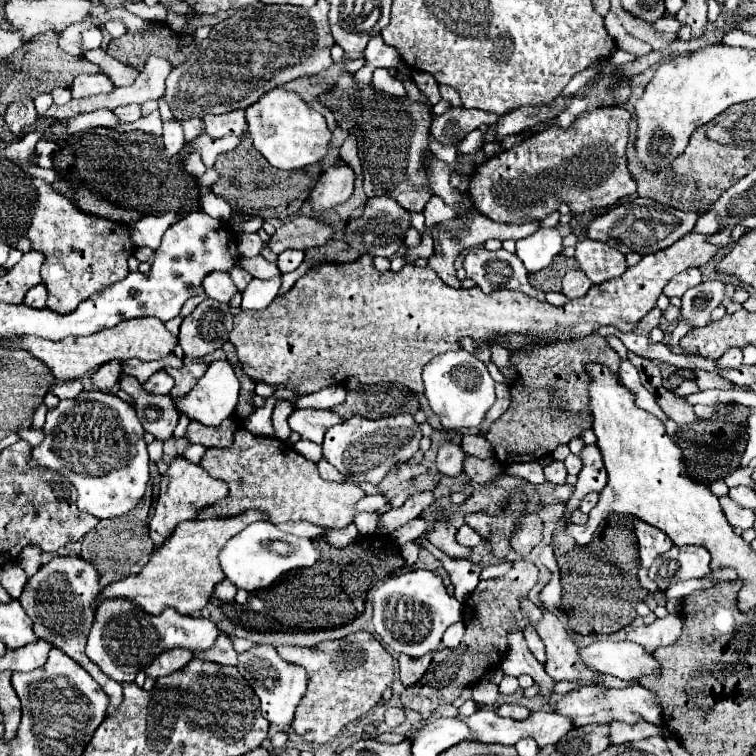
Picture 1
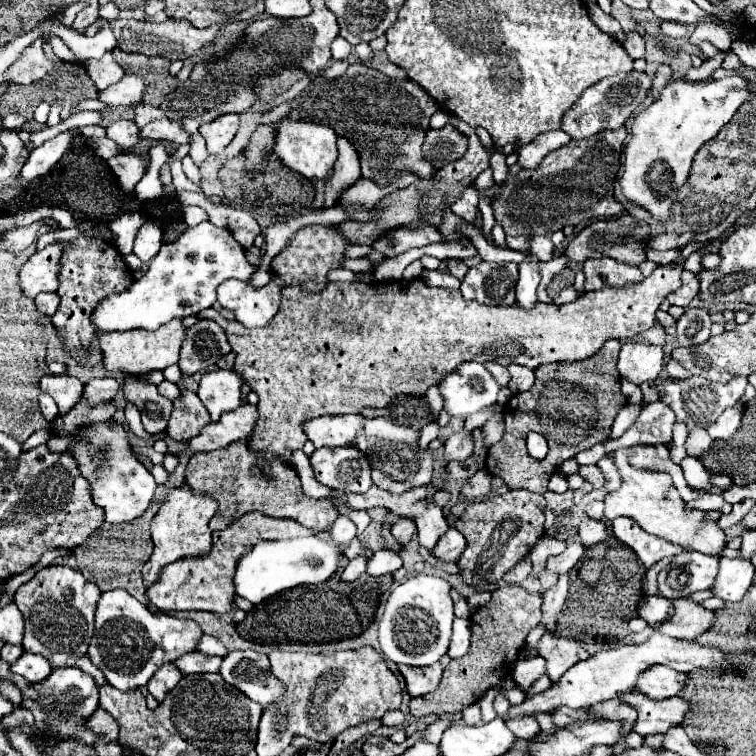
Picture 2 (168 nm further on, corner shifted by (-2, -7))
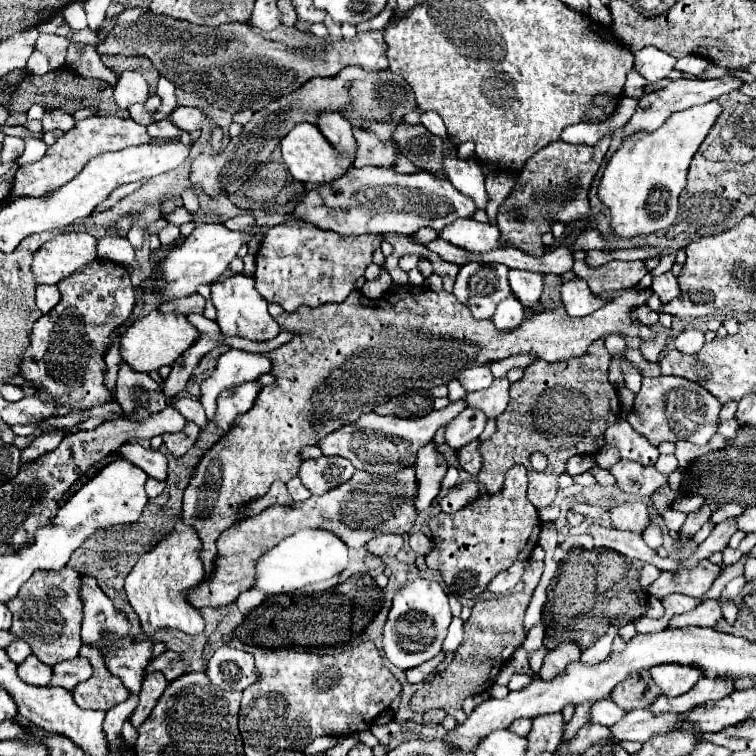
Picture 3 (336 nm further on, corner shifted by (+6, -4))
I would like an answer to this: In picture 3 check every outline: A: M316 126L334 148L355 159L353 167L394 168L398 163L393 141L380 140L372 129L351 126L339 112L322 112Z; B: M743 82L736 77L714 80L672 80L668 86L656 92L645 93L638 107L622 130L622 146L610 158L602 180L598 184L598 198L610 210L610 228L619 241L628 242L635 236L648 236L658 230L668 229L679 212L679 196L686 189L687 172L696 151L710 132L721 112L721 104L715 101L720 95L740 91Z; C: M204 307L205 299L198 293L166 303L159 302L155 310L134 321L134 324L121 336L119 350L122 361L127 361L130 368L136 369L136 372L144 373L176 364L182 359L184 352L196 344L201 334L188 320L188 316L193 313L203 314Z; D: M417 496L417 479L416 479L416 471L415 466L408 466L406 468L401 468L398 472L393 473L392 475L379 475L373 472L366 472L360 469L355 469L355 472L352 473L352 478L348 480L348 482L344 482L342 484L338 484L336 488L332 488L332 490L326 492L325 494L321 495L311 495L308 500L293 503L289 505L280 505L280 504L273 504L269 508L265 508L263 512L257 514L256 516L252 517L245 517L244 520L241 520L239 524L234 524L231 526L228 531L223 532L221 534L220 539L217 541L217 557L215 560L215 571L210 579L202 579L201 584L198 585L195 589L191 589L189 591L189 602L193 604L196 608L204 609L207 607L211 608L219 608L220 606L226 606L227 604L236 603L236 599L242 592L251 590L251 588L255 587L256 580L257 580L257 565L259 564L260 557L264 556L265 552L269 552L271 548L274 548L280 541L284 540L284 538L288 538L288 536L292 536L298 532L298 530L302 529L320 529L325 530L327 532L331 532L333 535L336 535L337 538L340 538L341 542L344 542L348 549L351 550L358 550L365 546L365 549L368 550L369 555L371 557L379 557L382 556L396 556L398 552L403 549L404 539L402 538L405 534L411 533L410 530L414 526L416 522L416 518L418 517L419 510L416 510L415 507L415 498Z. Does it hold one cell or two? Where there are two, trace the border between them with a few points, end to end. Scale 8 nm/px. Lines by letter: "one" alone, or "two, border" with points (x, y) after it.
A: two, border (352, 126), (353, 142), (354, 157)
B: two, border (714, 101), (708, 100), (674, 111), (656, 129), (637, 132), (624, 141)
C: two, border (155, 310), (161, 313), (176, 311), (183, 313), (187, 317)
D: two, border (401, 537), (398, 534), (379, 534), (372, 537), (365, 545)

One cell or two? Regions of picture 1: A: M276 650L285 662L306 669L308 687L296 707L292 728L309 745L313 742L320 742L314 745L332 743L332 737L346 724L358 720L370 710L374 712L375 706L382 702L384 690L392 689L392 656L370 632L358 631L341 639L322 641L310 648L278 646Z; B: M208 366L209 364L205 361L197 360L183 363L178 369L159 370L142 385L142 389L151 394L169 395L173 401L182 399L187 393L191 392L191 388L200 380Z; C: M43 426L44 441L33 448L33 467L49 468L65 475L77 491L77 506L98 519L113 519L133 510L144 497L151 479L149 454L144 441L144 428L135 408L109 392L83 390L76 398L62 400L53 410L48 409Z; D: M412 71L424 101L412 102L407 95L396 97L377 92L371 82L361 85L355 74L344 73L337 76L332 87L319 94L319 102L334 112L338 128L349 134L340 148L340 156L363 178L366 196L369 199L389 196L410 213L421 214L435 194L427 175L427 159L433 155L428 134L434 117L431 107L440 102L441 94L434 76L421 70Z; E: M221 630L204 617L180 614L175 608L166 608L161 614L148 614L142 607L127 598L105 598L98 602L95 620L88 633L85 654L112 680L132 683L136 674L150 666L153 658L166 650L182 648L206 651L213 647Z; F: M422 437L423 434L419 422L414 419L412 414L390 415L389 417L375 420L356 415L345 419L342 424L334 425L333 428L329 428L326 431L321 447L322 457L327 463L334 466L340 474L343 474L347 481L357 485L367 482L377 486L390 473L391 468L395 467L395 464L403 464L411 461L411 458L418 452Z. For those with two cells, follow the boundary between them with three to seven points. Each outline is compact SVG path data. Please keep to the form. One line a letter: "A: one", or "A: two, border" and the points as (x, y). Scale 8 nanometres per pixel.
A: one
B: two, border (165, 369), (174, 381), (169, 395)
C: one
D: two, border (349, 134), (351, 133), (355, 137), (357, 143), (356, 155), (361, 164), (363, 177)
E: one
F: one

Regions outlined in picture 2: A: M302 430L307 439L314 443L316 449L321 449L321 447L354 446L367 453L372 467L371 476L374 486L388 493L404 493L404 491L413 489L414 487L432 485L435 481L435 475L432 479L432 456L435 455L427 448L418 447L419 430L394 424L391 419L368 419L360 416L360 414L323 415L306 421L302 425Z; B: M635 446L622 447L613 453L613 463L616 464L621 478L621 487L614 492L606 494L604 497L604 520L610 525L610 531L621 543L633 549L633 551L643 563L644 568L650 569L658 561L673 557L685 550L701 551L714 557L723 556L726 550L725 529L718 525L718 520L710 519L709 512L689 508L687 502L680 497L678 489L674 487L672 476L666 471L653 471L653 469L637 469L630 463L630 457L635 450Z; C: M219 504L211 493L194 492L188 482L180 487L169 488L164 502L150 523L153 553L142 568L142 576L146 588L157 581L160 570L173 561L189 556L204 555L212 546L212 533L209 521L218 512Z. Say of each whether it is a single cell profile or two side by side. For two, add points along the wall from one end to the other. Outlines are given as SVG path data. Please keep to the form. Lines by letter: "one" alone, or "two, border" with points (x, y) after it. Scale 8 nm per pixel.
A: one
B: two, border (608, 523), (617, 516), (631, 518), (646, 531), (685, 549)
C: one

